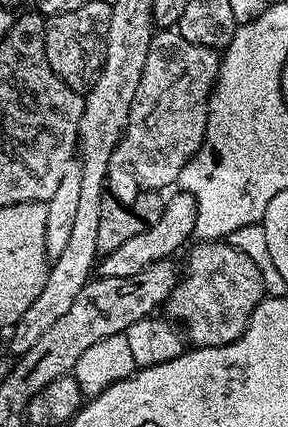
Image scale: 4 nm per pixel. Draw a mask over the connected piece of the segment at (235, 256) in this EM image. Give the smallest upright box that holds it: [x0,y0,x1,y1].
[165,240,268,348]

